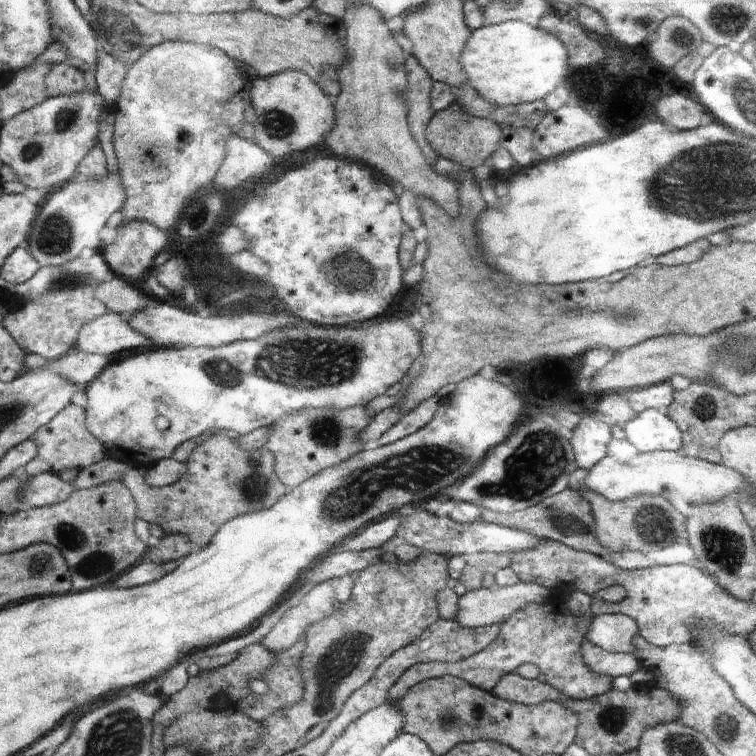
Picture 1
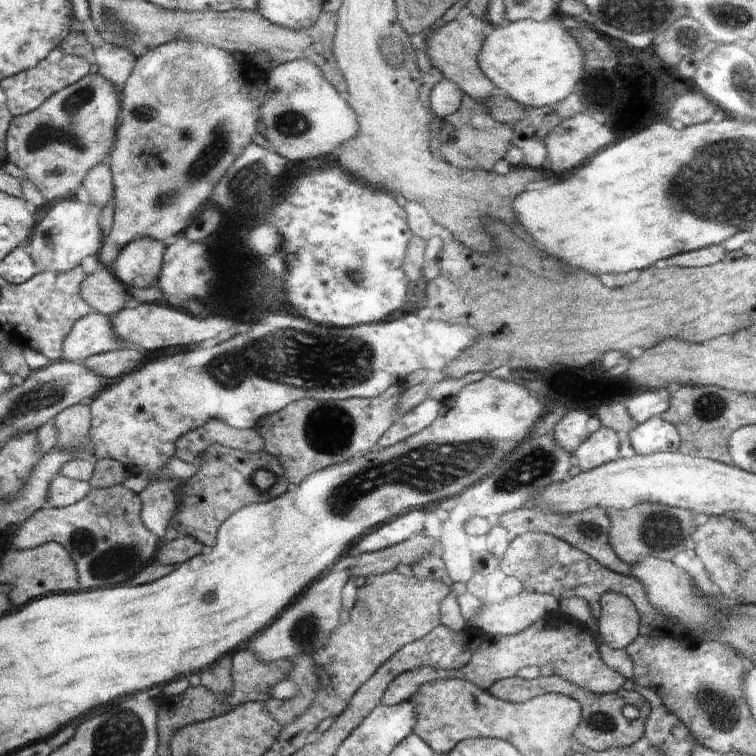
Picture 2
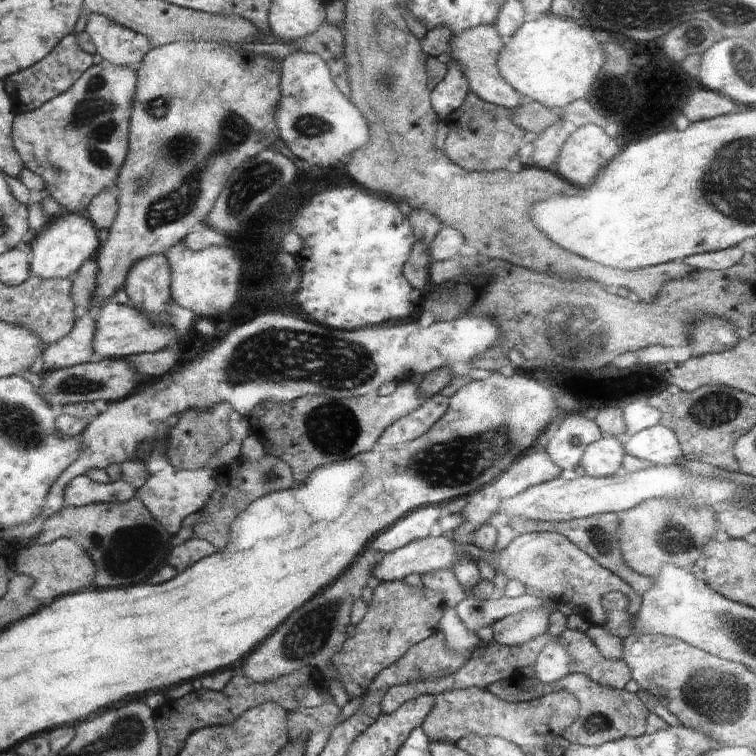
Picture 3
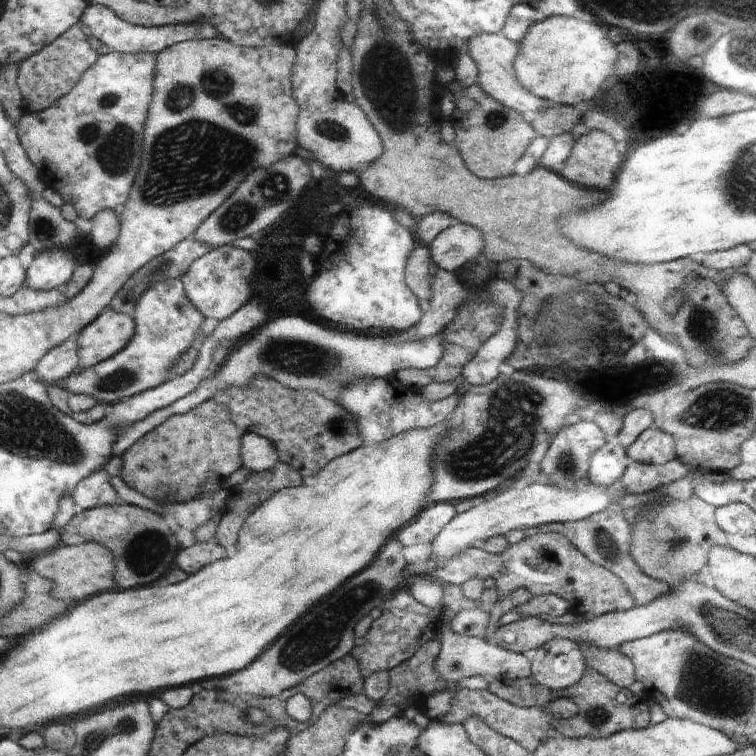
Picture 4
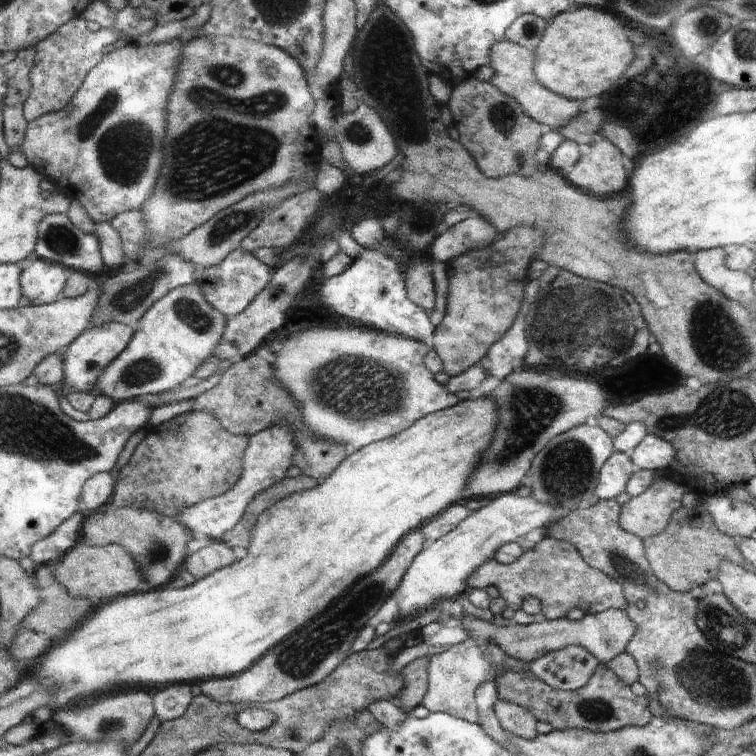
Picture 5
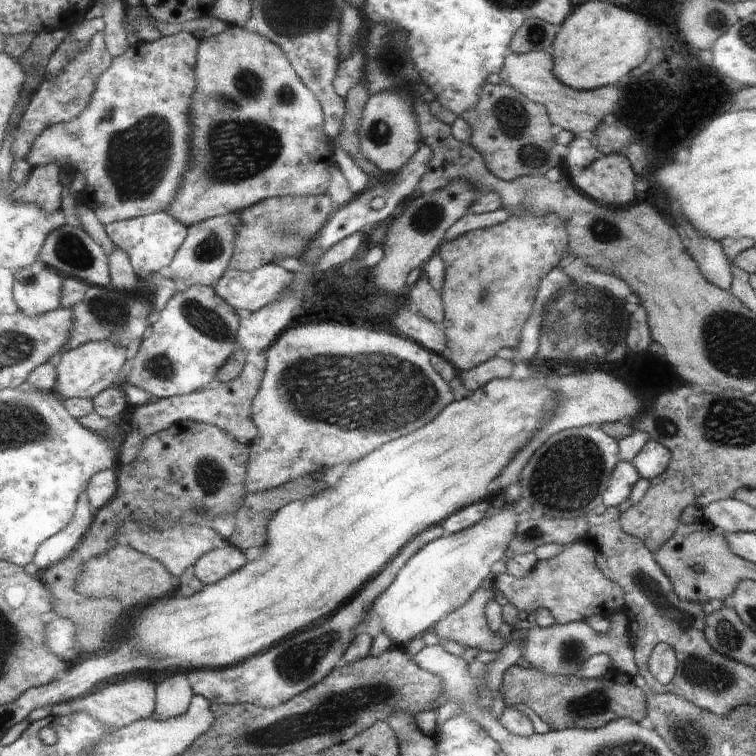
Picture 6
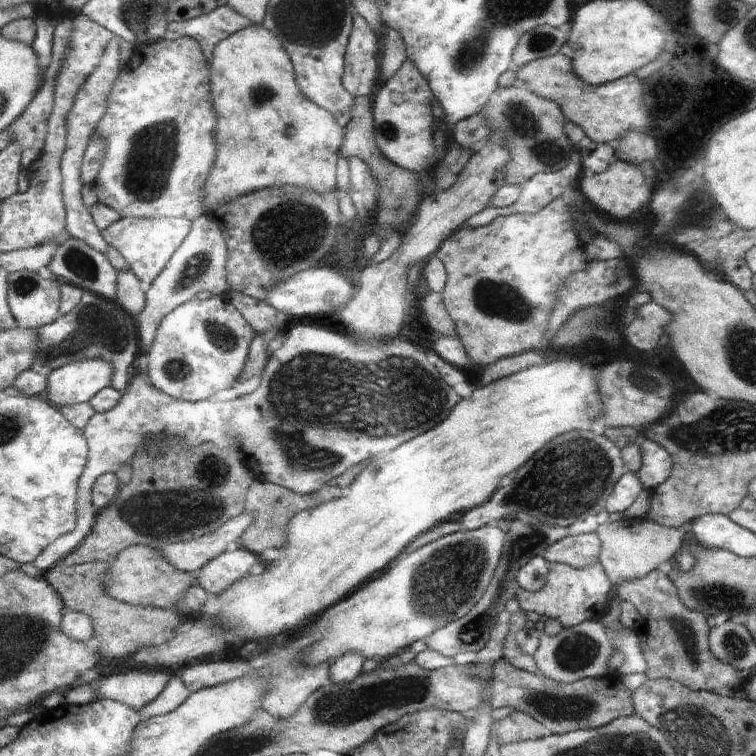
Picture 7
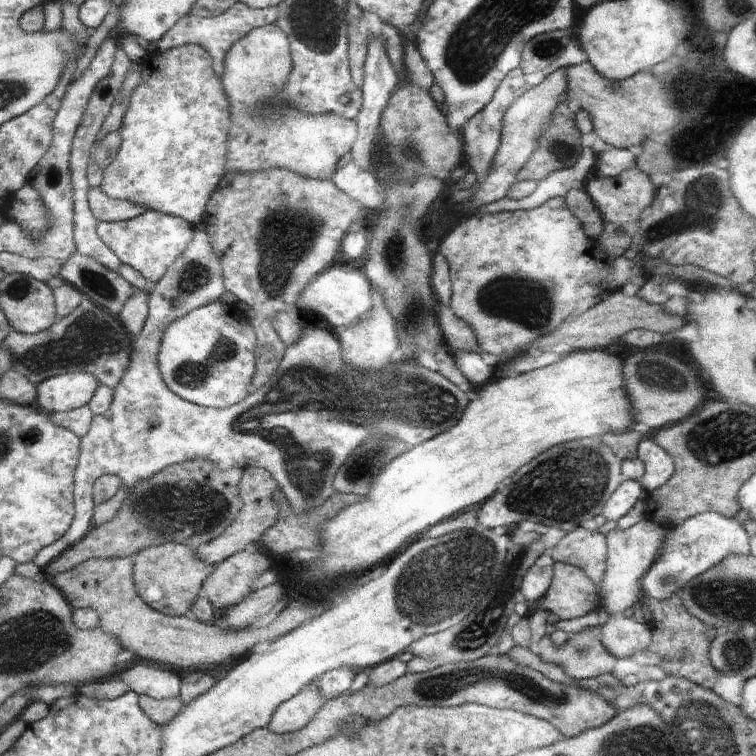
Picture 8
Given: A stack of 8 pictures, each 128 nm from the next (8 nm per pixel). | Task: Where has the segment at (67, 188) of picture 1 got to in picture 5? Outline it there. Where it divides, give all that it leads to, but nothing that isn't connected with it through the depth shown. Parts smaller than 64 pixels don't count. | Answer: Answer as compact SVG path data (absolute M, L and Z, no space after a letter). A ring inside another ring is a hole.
M40 259L23 272L23 293L36 305L46 306L62 299L70 270L59 262Z

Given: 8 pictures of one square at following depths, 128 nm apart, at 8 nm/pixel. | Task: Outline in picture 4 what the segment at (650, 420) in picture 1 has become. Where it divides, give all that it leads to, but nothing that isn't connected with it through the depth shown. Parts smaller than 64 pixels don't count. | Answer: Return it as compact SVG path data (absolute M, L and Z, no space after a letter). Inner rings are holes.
M648 428L648 434L640 434L640 442L626 448L627 456L638 463L664 464L676 458L674 438L658 428Z

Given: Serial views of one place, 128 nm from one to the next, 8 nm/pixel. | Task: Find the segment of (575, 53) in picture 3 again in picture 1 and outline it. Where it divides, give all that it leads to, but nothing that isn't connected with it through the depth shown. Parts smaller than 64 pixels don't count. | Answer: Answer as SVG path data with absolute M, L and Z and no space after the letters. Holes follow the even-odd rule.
M515 19L472 30L460 54L466 84L485 102L496 107L543 101L568 74L566 60L568 52L558 38Z

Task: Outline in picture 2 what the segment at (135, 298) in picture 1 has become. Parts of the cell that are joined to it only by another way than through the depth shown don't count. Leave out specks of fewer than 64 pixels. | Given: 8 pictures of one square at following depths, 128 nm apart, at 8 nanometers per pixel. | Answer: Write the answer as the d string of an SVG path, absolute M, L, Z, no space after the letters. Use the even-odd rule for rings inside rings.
M102 266L102 270L91 274L83 287L83 296L91 304L93 311L112 316L126 305L132 303L128 292L116 290L116 280L110 268Z

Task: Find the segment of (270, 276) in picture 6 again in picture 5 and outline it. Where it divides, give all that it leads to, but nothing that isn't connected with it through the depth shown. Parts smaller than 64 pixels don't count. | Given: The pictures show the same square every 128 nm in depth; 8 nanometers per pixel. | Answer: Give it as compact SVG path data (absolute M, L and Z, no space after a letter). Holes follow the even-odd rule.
M239 246L234 252L228 254L220 264L198 272L200 284L204 286L206 300L212 304L213 308L220 310L220 314L224 314L226 318L244 312L250 302L268 286L272 274L274 272L270 272L270 267L252 254L240 250Z

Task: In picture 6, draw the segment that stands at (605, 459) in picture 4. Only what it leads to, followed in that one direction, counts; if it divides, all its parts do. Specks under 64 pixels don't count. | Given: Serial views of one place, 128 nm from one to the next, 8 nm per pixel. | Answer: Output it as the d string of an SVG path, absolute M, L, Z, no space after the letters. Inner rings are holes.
M619 461L615 472L612 473L611 484L608 485L608 490L603 496L606 508L616 508L628 500L631 497L632 489L641 478L642 476L633 463Z

